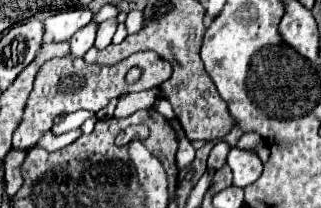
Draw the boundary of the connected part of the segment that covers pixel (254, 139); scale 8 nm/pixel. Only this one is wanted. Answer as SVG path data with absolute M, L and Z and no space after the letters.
M244 133L242 139L238 141L238 147L240 149L246 149L246 151L256 151L256 155L260 155L260 161L262 163L268 161L270 151L268 151L266 143L260 139L260 135L256 135L256 133Z

